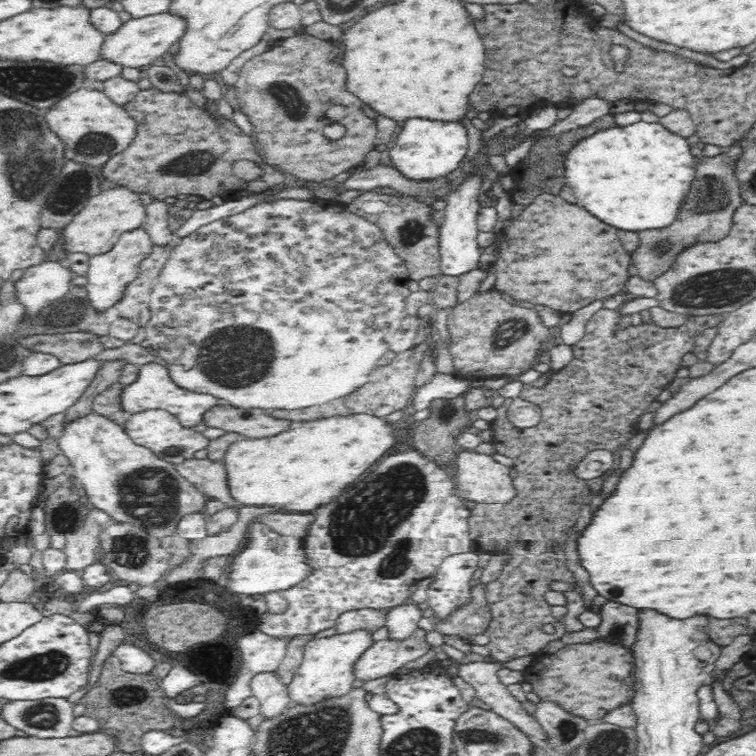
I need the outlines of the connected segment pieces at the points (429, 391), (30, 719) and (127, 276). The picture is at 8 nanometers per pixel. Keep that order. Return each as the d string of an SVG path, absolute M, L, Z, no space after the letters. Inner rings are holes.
M436 372L430 382L414 390L410 404L416 411L429 406L434 400L454 400L461 398L469 388L470 379L459 378L455 374Z
M45 698L40 702L9 701L4 712L5 720L15 730L36 738L66 738L70 732L72 703L67 699ZM54 718L54 722L50 722Z
M143 229L134 230L134 232L122 234L114 246L111 246L112 250L90 257L85 276L86 284L83 287L87 290L86 300L96 314L102 314L102 312L114 308L116 304L120 304L120 300L126 294L124 290L140 276L138 264L148 256L152 244L149 235Z

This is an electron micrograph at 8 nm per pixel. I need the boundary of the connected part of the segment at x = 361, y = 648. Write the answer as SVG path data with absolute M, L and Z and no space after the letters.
M362 629L340 632L328 638L310 640L303 649L303 656L299 668L296 670L290 686L285 688L293 703L320 702L328 696L347 694L352 689L358 660L374 646L372 638L374 630Z

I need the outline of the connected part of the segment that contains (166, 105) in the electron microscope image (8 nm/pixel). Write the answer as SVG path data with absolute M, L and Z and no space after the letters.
M192 75L192 86L194 88L194 102L184 93L163 91L152 87L145 90L139 89L134 98L124 103L129 114L137 120L138 132L134 142L120 152L116 158L102 165L104 178L113 186L126 186L137 193L146 192L152 197L166 199L176 197L180 194L202 196L204 200L211 201L215 196L221 196L226 192L238 192L234 196L247 196L263 192L269 187L280 185L286 176L277 168L266 167L265 175L255 181L243 182L231 174L231 165L237 160L248 160L261 164L260 152L256 149L252 134L245 133L240 127L234 124L232 119L224 118L222 115L210 114L206 107L206 98L200 88L202 80L200 75Z

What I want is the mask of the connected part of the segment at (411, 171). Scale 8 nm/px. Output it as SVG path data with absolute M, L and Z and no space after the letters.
M407 118L393 136L395 146L389 150L392 163L404 175L414 179L447 176L466 157L468 137L466 128L451 119Z

